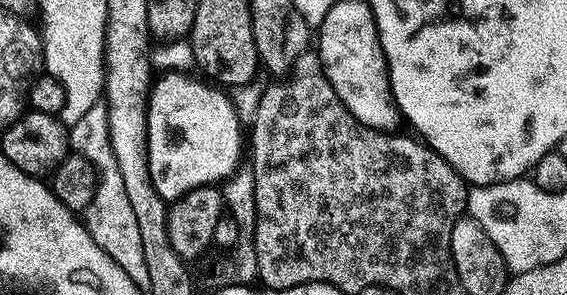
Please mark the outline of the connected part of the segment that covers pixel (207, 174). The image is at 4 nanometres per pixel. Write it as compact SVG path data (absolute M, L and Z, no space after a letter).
M164 75L157 80L150 94L148 105L148 162L156 190L165 202L180 200L185 193L201 185L215 186L216 181L228 176L236 167L240 151L242 122L236 114L233 100L221 88L207 80L187 81L184 75Z

